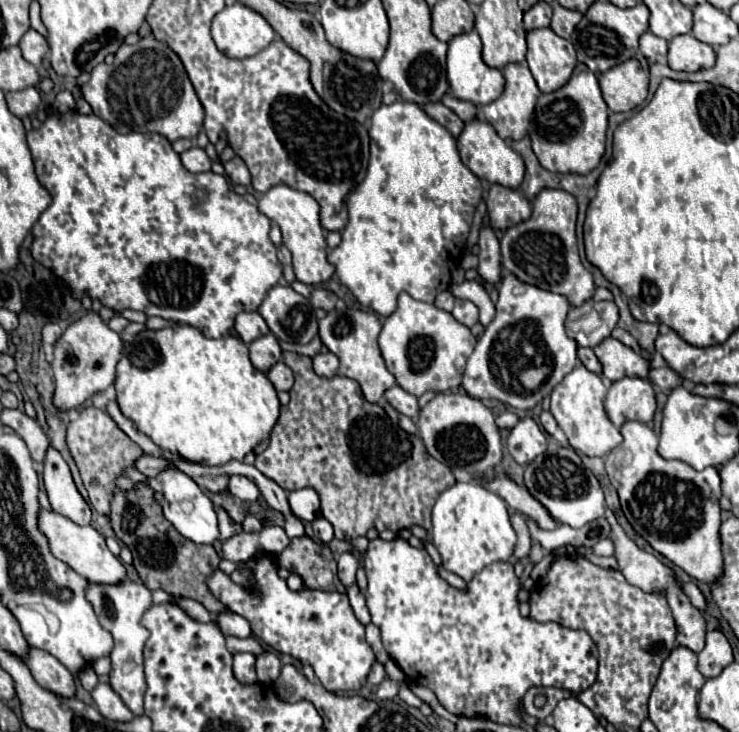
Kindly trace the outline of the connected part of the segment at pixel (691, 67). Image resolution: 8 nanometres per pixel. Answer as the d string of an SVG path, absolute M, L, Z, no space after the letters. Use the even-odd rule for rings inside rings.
M677 35L669 41L669 67L675 71L699 71L715 65L715 51L693 35Z

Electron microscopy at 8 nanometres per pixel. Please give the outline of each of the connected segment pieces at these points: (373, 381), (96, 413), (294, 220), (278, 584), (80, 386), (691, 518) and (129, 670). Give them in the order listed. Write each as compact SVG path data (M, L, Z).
M359 309L331 311L327 313L325 319L319 321L319 337L323 345L331 353L335 353L341 361L337 375L355 379L361 385L361 391L369 403L377 403L383 397L383 393L395 385L395 377L387 371L377 345L379 331L381 331L381 321L371 311L359 311Z
M87 407L77 413L77 417L67 427L67 445L81 473L83 485L89 491L89 501L101 515L109 515L111 497L117 491L115 479L123 475L127 467L135 467L135 461L143 455L141 447L133 443L111 419L107 411L97 407Z
M275 185L267 193L263 193L263 197L259 199L259 211L281 227L283 243L293 255L295 275L301 283L319 285L333 275L335 269L327 263L325 231L319 225L319 205L311 195L291 189L287 185Z
M261 553L239 567L249 567L257 579L259 595L251 595L243 587L235 585L229 575L215 571L207 579L209 591L231 611L243 615L251 623L251 631L267 647L287 653L303 663L309 663L321 681L331 691L359 691L367 685L367 675L375 663L373 649L365 641L365 627L351 611L349 599L343 593L333 591L291 591L287 583L277 575L275 561Z
M85 311L77 321L69 323L55 343L55 359L51 363L55 391L53 405L59 411L79 409L91 395L105 391L115 381L115 365L121 359L123 339L99 317L97 311Z
M627 421L621 427L623 443L615 447L605 457L605 469L609 475L609 481L619 493L621 509L627 517L627 521L633 525L633 529L649 541L649 545L673 561L677 567L685 569L693 579L711 583L723 573L723 555L719 547L719 523L721 523L721 509L719 509L719 473L715 467L707 467L703 471L693 469L691 465L683 461L667 461L657 453L657 435L639 421Z
M91 583L87 589L87 599L95 607L95 613L99 617L99 623L105 631L109 631L115 639L115 647L111 653L111 687L117 691L117 695L127 703L127 707L135 713L143 713L143 695L145 695L145 673L143 673L143 647L149 637L149 631L141 625L143 613L151 607L151 591L143 587L143 583L121 583L119 587L107 587L107 585L95 585Z

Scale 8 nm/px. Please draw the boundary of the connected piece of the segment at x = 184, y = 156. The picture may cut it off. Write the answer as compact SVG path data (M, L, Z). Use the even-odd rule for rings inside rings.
M191 147L189 151L181 153L181 163L191 171L191 173L201 173L201 171L211 171L211 159L201 147Z

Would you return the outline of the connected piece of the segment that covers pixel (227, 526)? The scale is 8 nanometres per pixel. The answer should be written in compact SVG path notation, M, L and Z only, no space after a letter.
M219 507L219 531L221 531L221 541L225 541L225 539L229 539L231 535L235 535L235 533L241 533L241 523L231 523L229 521L229 515L227 515L227 511L223 509L223 507Z

